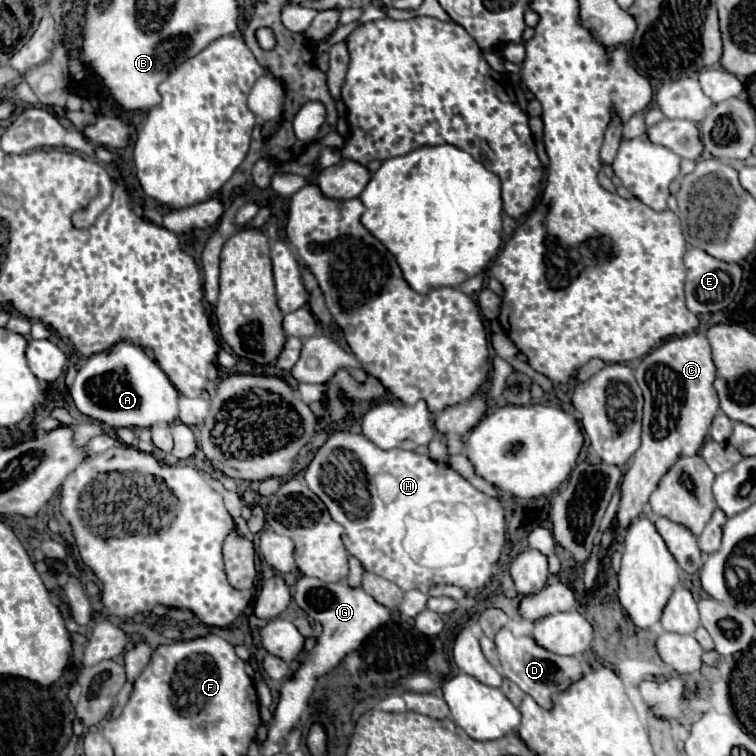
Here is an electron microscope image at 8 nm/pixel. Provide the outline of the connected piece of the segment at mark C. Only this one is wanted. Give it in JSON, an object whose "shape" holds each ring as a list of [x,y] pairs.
{"shape":[[[691,333],[661,343],[641,359],[635,369],[635,379],[645,397],[643,433],[641,447],[635,451],[633,461],[621,481],[623,495],[615,517],[619,531],[641,515],[649,495],[657,487],[659,479],[667,473],[669,465],[673,465],[679,455],[695,455],[699,451],[719,409],[717,393],[713,389],[715,365],[705,335]]]}

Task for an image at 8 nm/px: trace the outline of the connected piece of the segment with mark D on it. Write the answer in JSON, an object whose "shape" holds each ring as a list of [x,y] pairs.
{"shape":[[[503,627],[495,635],[495,645],[499,651],[503,675],[507,679],[511,679],[513,683],[517,683],[527,695],[531,695],[545,709],[551,709],[551,695],[555,691],[567,689],[573,681],[577,681],[583,675],[581,663],[575,657],[561,657],[555,653],[549,653],[543,647],[539,647],[533,641],[533,637],[529,637],[529,635],[515,637],[507,627]]]}

